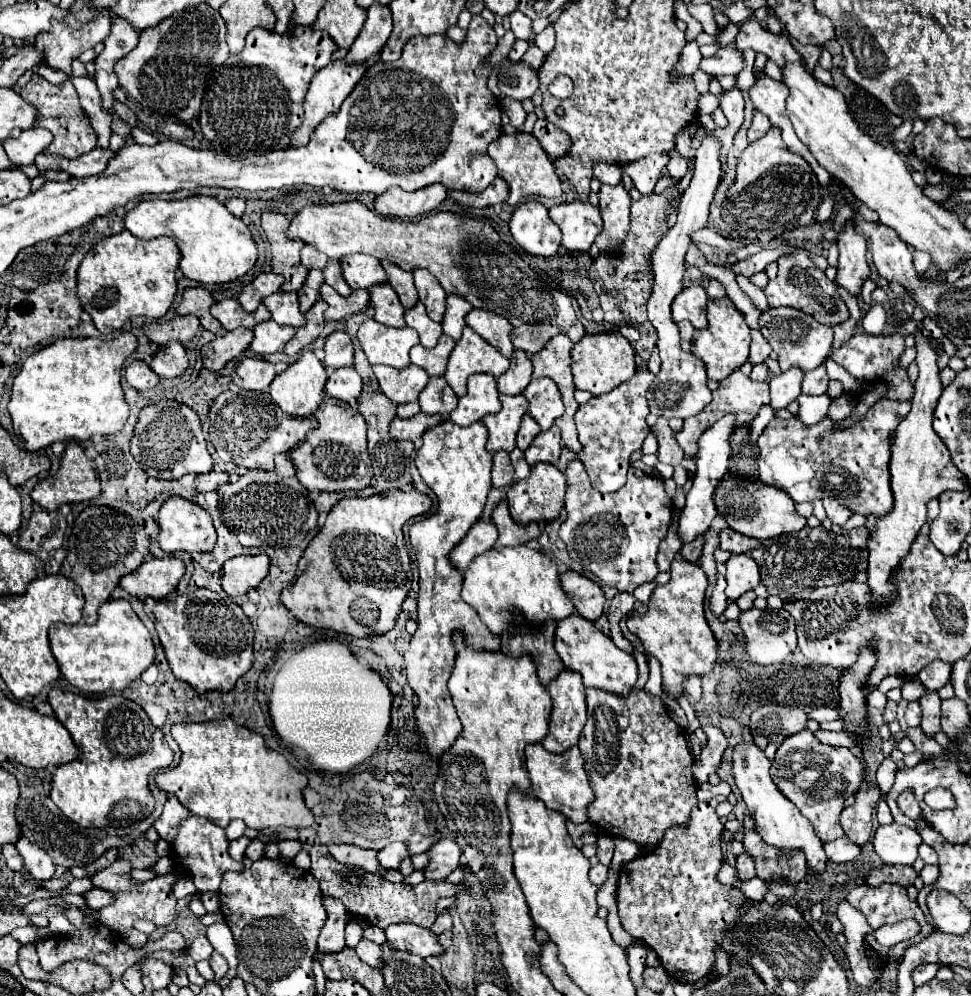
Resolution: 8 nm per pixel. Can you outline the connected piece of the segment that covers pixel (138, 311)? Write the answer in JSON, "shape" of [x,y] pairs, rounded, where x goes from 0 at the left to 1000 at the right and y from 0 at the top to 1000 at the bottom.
{"shape":[[[128,231],[126,235],[103,241],[89,255],[89,259],[84,261],[84,265],[80,269],[80,299],[84,303],[84,309],[95,317],[103,335],[111,337],[111,335],[124,331],[130,321],[140,319],[140,317],[148,317],[154,321],[169,319],[173,309],[177,307],[181,291],[183,291],[181,271],[183,271],[185,259],[187,259],[185,251],[183,251],[183,247],[179,247],[179,243],[175,239],[144,241],[144,239],[138,239],[132,231]]]}

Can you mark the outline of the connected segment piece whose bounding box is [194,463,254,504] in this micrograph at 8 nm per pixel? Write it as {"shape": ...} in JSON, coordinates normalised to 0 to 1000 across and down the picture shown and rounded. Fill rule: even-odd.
{"shape":[[[240,465],[240,472],[241,476],[242,474],[244,475],[244,480],[242,480],[242,477],[237,477],[235,475],[230,475],[230,474],[225,474],[222,473],[216,473],[215,475],[212,476],[205,476],[202,477],[201,483],[200,483],[200,490],[202,493],[206,496],[212,496],[212,504],[216,506],[216,504],[223,504],[223,499],[220,499],[222,496],[222,492],[227,490],[227,488],[231,488],[231,486],[241,486],[243,482],[245,482],[246,475],[247,478],[251,478],[255,472],[262,472],[262,471],[253,471],[249,468],[245,469]],[[239,479],[239,480],[238,480]],[[241,479],[241,480],[240,480]],[[221,500],[221,501],[220,501]]]}

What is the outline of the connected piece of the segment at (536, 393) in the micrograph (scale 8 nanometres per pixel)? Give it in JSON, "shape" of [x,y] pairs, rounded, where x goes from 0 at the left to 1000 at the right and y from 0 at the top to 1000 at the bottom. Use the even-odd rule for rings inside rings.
{"shape":[[[566,380],[548,382],[538,396],[546,404],[546,418],[556,426],[558,432],[564,432],[571,426],[571,422],[581,416],[579,398],[575,396],[575,388],[571,388]]]}

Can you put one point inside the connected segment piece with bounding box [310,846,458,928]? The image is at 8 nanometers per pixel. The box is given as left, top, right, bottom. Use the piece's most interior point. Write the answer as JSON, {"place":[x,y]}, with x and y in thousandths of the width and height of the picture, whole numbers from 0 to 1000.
{"place":[393,907]}

